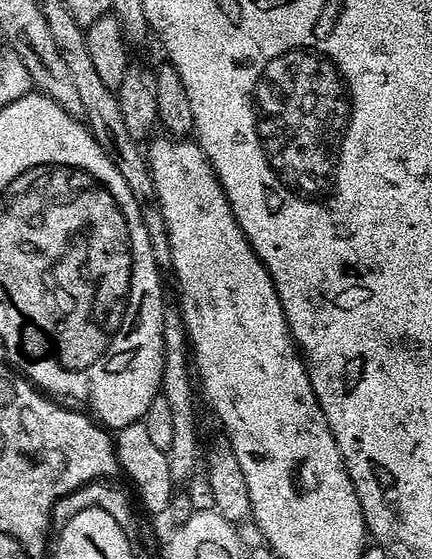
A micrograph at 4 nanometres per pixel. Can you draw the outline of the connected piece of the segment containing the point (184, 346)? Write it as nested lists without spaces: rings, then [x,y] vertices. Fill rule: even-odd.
[[[179,310],[164,312],[164,376],[160,393],[166,397],[173,412],[173,440],[166,452],[173,484],[182,485],[195,474],[196,468],[196,421],[194,419],[193,372],[190,370],[190,340]],[[188,367],[189,371],[188,372]],[[192,374],[192,375],[191,375]]]

